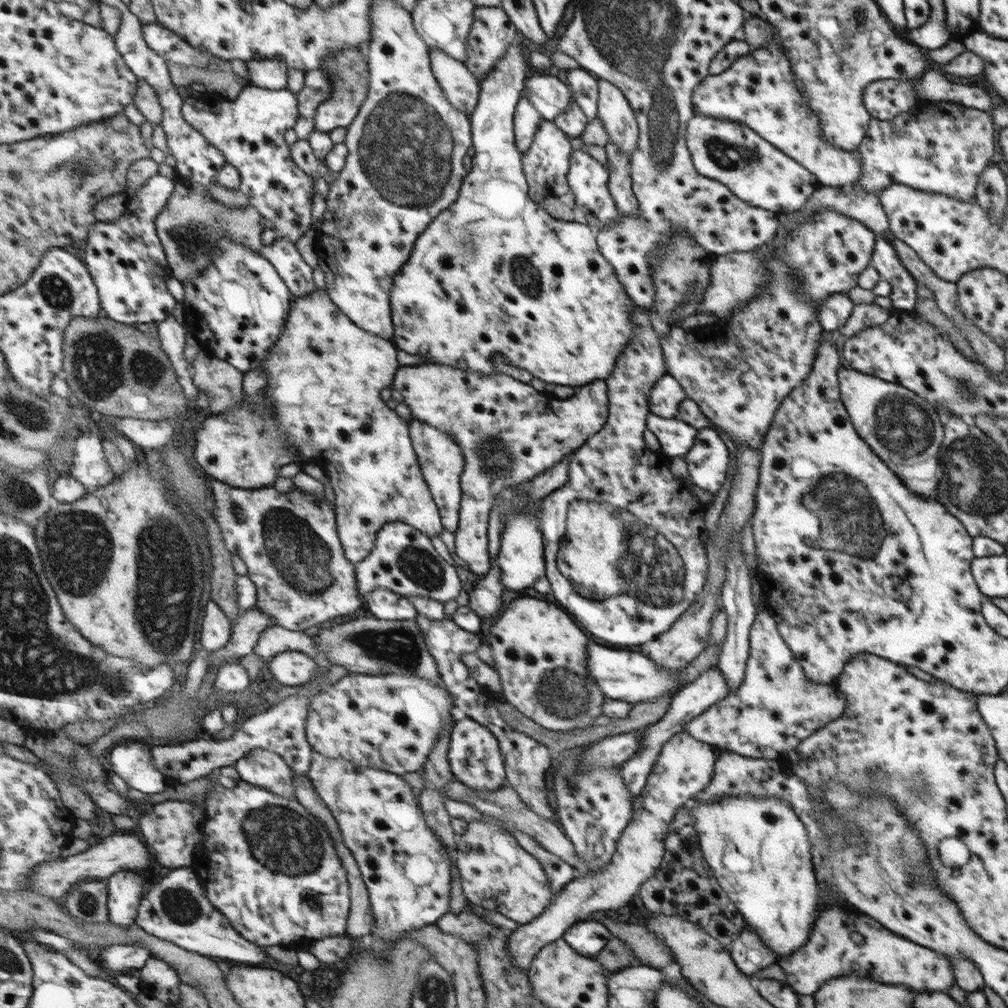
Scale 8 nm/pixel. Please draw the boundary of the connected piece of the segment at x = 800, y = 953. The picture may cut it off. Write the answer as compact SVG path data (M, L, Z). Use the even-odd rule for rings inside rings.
M847 905L821 912L812 926L808 943L797 948L795 954L783 956L775 963L785 974L788 986L799 995L813 994L827 980L844 974L881 984L903 985L918 991L947 991L955 980L952 965L941 953L905 941L903 936L897 936L873 918ZM851 932L857 932L863 942L855 944L851 940Z

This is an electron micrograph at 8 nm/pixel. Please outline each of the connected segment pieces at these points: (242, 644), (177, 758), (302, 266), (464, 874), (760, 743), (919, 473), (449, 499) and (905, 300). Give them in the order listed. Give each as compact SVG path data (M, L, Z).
M259 605L251 607L240 617L239 622L233 625L232 638L226 646L211 653L207 668L225 658L236 656L239 659L251 654L258 643L257 634L275 625L277 621L272 619Z
M316 692L309 697L288 697L268 710L247 718L230 739L224 741L209 741L194 737L183 745L157 745L152 747L155 764L170 782L185 784L191 780L199 780L201 776L222 766L234 767L248 752L256 748L265 748L280 754L289 766L298 774L308 774L312 763L312 746L307 736L307 717L311 699L325 692Z
M275 238L270 245L262 247L261 254L275 265L293 295L305 296L317 290L313 280L314 268L305 262L292 240Z
M469 822L467 832L458 838L454 852L462 889L471 904L503 914L521 925L532 923L550 906L551 894L543 864L523 848L506 828L487 822Z
M765 609L756 613L748 635L748 648L748 662L740 686L733 694L725 695L687 721L683 730L717 751L777 761L799 746L812 732L839 718L847 700L835 681L813 683L805 677L792 649L777 632L773 615Z
M841 363L841 396L845 396L845 407L853 416L853 429L861 432L869 440L869 448L885 460L885 465L893 468L911 492L917 492L921 498L935 499L935 486L941 477L941 468L937 462L937 450L943 438L943 428L937 420L935 408L925 402L917 393L900 384L881 380L877 376L857 372Z
M415 420L409 428L413 446L420 456L423 476L429 483L429 488L432 490L436 503L440 506L444 528L455 535L460 527L460 508L463 499L461 475L463 475L465 467L464 450L457 444L457 440L451 434L441 432L439 428L435 428L431 424Z
M886 236L875 238L875 250L872 252L871 263L880 276L880 280L889 283L892 308L906 312L913 311L915 304L915 278L901 264L896 249Z

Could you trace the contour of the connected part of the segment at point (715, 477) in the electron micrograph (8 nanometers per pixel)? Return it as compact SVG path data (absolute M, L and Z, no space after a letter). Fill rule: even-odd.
M709 428L696 432L691 448L684 454L689 479L701 490L715 494L725 480L727 448L718 434Z

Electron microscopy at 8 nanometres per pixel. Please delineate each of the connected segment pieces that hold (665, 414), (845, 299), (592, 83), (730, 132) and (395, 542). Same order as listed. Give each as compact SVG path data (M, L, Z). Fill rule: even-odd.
M664 374L657 379L648 394L648 412L663 419L675 419L677 408L685 399L685 391L679 382L674 377Z
M841 294L830 295L816 308L818 323L823 331L837 331L844 326L852 312L854 304L849 297Z
M580 68L564 70L566 84L572 90L572 99L588 120L596 118L597 78Z
M694 114L687 122L687 147L701 176L720 181L751 207L789 214L804 206L819 186L813 173L739 121Z
M388 522L381 529L372 554L356 564L356 575L364 599L376 588L385 587L404 597L431 597L443 603L455 600L461 594L461 590L469 589L457 576L455 565L449 564L433 548L429 536L404 522Z

